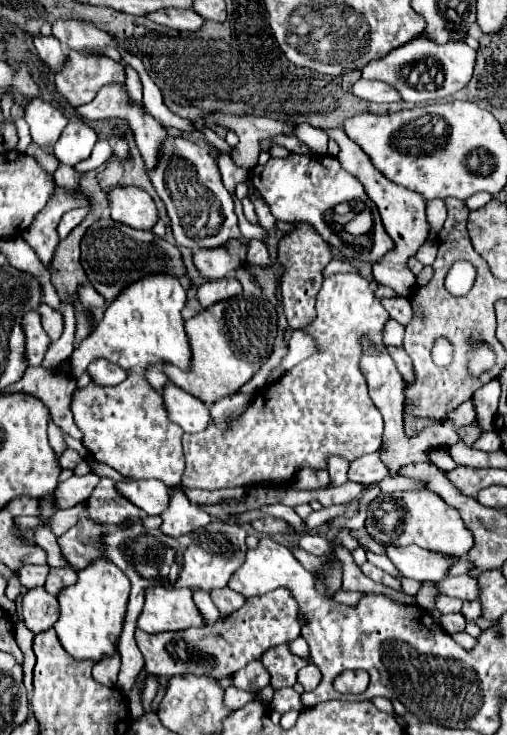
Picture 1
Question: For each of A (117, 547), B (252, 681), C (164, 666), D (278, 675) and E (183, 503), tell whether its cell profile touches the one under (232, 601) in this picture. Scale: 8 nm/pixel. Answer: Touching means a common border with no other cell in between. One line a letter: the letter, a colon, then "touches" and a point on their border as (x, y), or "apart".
A: touches (218, 587)
B: apart
C: touches (236, 609)
D: apart
E: apart

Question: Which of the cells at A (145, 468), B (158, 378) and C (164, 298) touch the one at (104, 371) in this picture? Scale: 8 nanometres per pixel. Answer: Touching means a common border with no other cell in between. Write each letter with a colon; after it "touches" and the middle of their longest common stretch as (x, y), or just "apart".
A: touches (110, 385)
B: apart
C: touches (109, 361)

